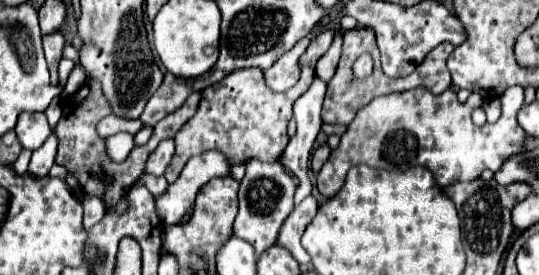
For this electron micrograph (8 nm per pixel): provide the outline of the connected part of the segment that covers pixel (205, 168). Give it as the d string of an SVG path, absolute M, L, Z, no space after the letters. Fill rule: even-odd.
M203 152L193 156L183 168L179 180L167 188L163 196L157 198L155 210L165 224L179 224L187 208L193 206L199 188L217 176L229 176L231 164L221 152Z

